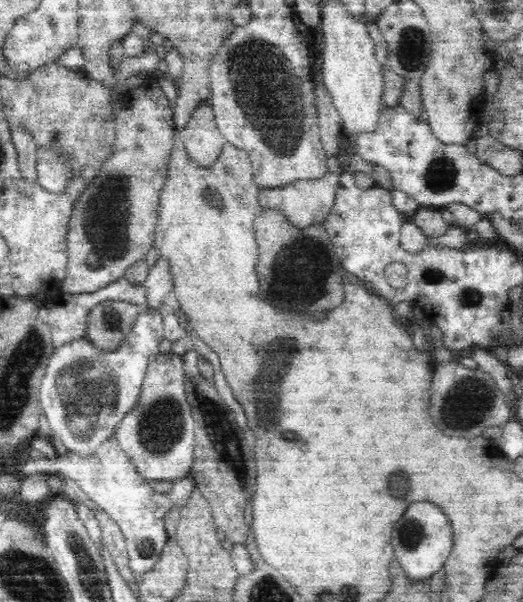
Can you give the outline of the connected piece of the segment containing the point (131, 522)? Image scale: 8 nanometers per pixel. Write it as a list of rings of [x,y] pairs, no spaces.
[[[114,434],[90,447],[90,451],[76,451],[66,447],[66,453],[58,456],[53,463],[41,458],[38,461],[24,460],[24,473],[19,473],[19,476],[25,480],[39,471],[52,476],[62,473],[64,477],[75,480],[82,491],[118,525],[123,533],[129,566],[137,582],[141,582],[146,574],[152,573],[154,566],[162,559],[167,539],[162,517],[173,503],[185,503],[187,493],[194,483],[194,478],[186,475],[184,479],[177,479],[173,483],[170,495],[158,493],[138,473]]]

